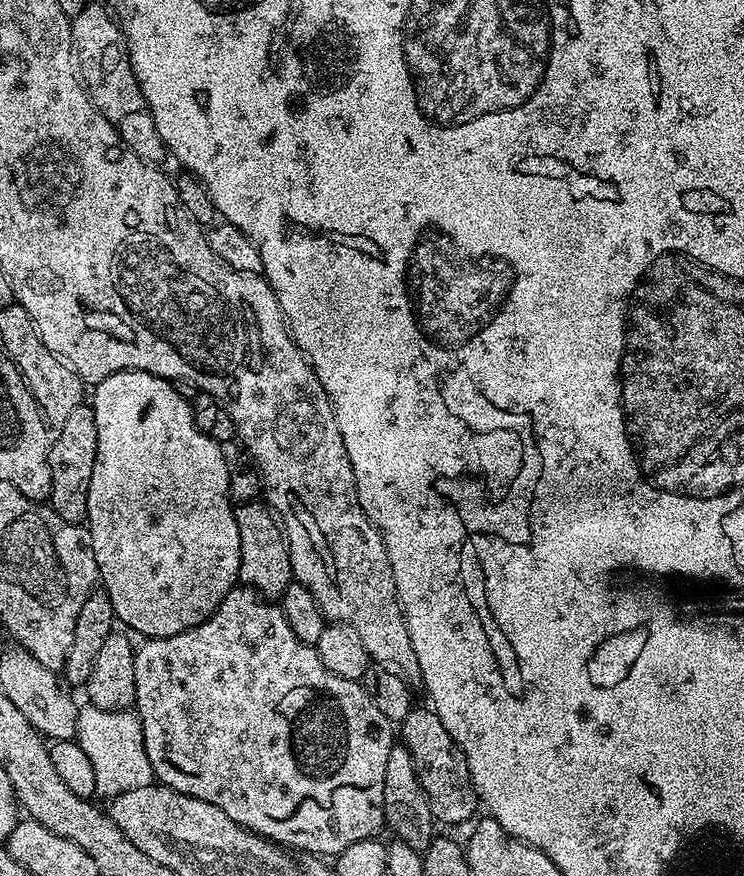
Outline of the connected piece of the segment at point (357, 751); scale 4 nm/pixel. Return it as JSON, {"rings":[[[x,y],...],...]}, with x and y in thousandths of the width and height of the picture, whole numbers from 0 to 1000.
{"rings":[[[319,669],[304,678],[304,683],[298,683],[298,687],[290,693],[288,701],[282,701],[282,705],[276,708],[274,711],[233,726],[199,728],[192,734],[194,736],[187,736],[183,740],[183,750],[180,751],[180,788],[183,789],[180,812],[191,824],[196,863],[202,865],[204,885],[214,894],[220,895],[226,900],[233,900],[237,904],[243,904],[258,911],[266,911],[272,916],[282,916],[288,920],[293,920],[315,939],[321,941],[324,945],[332,945],[333,949],[344,951],[345,954],[353,954],[356,959],[372,966],[383,966],[390,970],[394,970],[392,968],[405,968],[402,970],[405,974],[423,975],[431,979],[450,978],[460,970],[465,970],[465,966],[476,966],[476,961],[501,958],[507,953],[505,949],[509,945],[515,946],[517,944],[516,889],[519,888],[519,865],[524,865],[524,856],[530,848],[528,823],[522,822],[519,815],[513,815],[513,811],[508,811],[508,806],[503,806],[503,797],[497,797],[497,792],[489,787],[485,777],[472,776],[470,774],[454,774],[454,769],[449,769],[444,765],[438,765],[438,760],[433,760],[433,751],[427,751],[423,739],[406,733],[401,728],[401,724],[395,724],[395,719],[390,719],[390,710],[384,710],[384,701],[375,688],[351,680],[337,669]]]}

